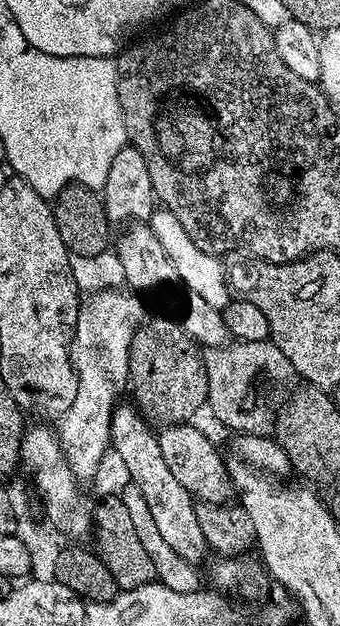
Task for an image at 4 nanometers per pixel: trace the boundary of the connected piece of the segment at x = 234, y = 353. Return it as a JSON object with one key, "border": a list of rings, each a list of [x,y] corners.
{"border":[[[231,341],[223,346],[211,346],[202,355],[204,368],[208,372],[208,410],[218,422],[239,435],[255,434],[267,437],[272,430],[272,414],[266,410],[254,410],[262,394],[262,381],[286,382],[295,377],[292,364],[274,342]]]}

